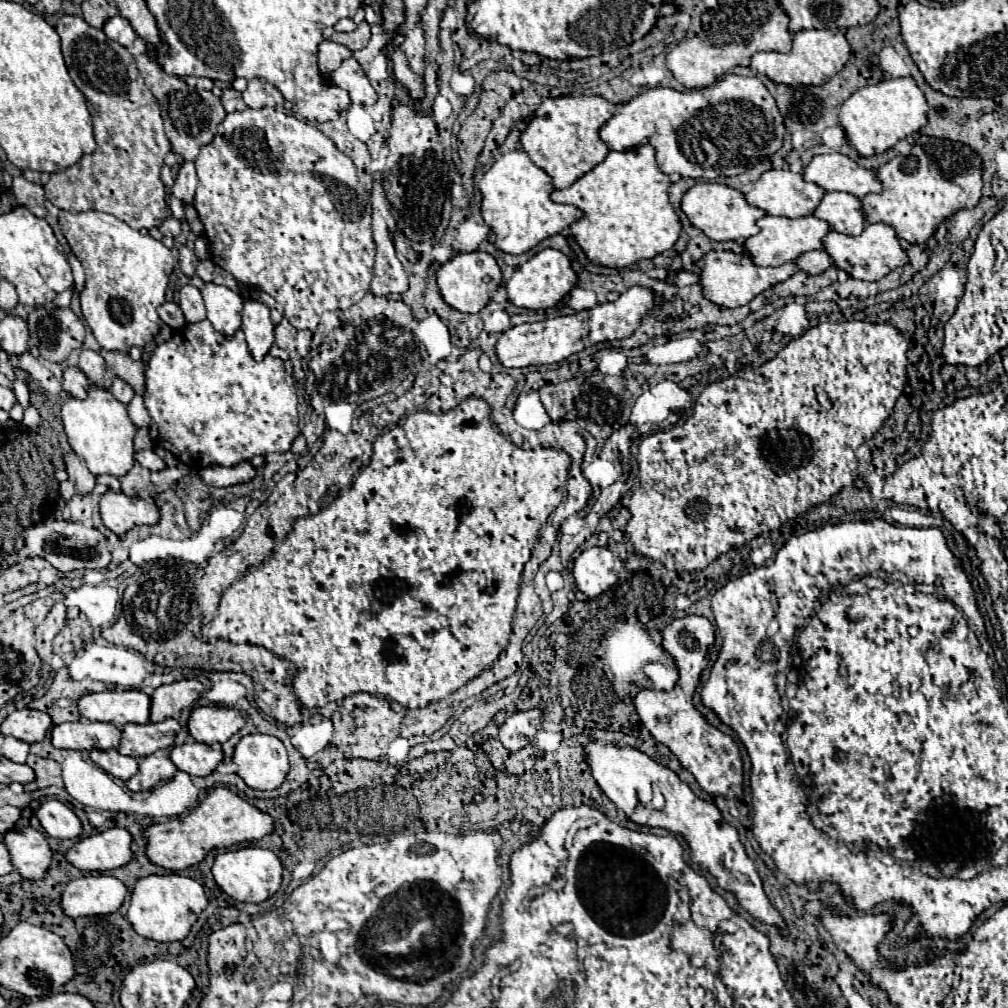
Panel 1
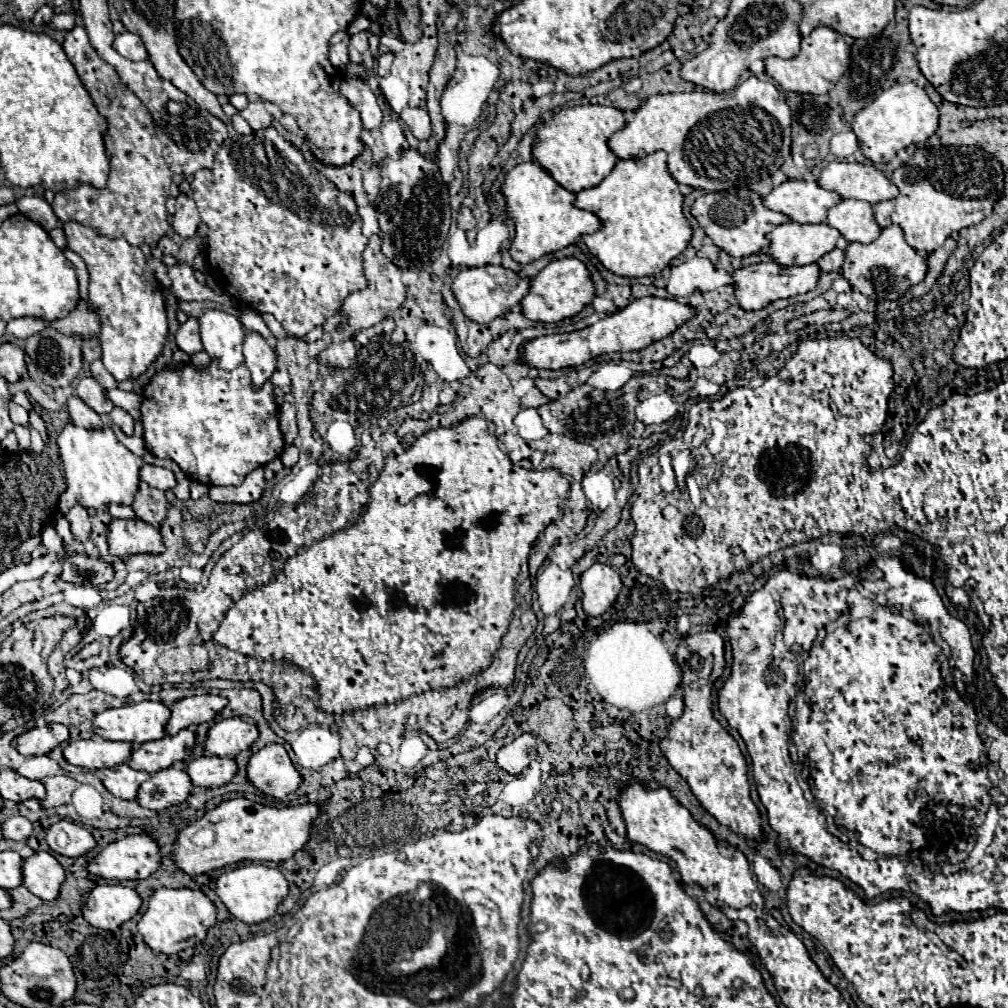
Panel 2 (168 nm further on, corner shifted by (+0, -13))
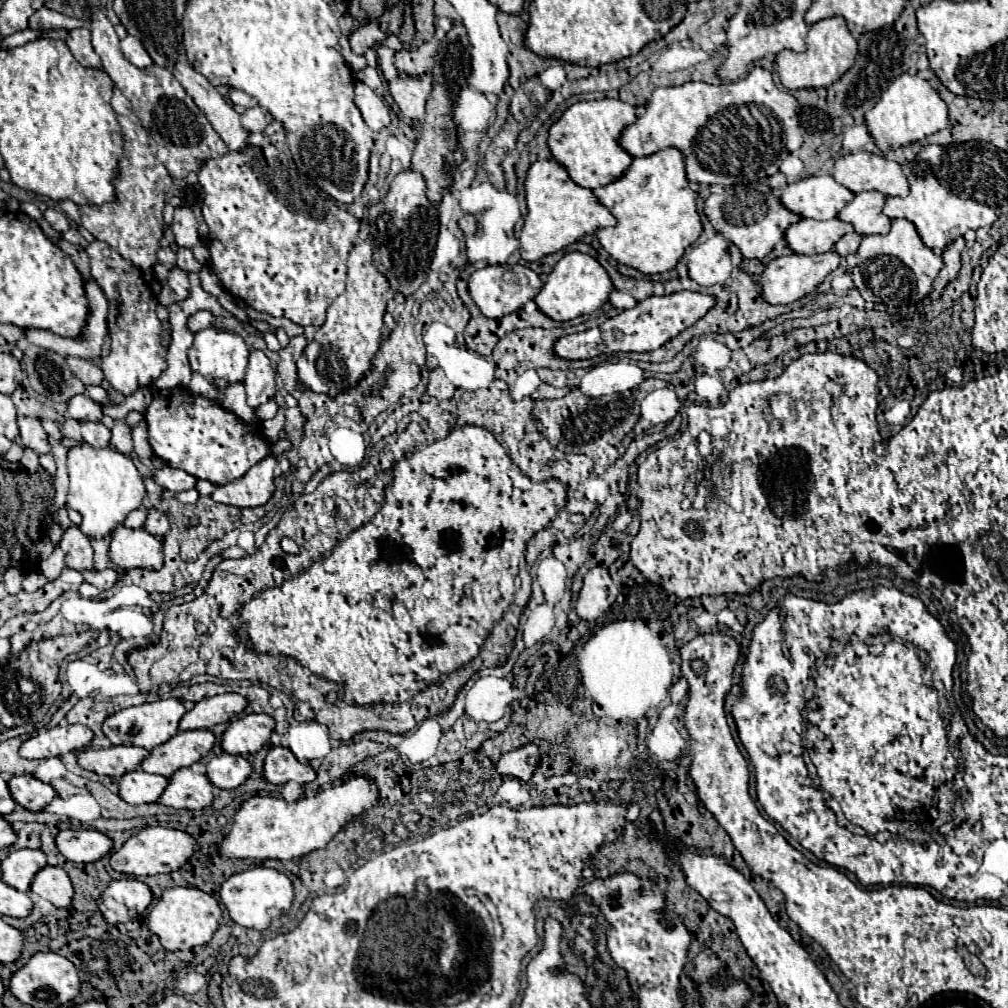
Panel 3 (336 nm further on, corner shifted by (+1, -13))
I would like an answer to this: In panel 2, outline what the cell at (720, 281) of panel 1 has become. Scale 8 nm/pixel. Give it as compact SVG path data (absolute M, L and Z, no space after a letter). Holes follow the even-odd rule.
M770 261L770 263L756 263L750 267L742 267L734 271L732 277L734 277L734 289L736 289L736 299L740 307L746 311L754 311L754 309L766 307L772 301L788 299L788 297L812 291L812 287L816 287L818 283L820 267L818 263L810 263L804 267L780 267L778 263Z

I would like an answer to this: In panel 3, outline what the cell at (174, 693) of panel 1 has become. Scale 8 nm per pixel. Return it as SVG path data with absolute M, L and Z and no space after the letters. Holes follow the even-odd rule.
M223 693L197 701L179 721L179 729L211 729L217 723L229 721L245 709L247 701L237 693Z

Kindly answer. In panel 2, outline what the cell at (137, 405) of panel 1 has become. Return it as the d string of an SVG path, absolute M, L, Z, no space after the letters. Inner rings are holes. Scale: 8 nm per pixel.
M110 389L110 391L108 391L108 399L110 399L116 407L128 411L134 419L140 419L140 403L142 403L142 397L140 397L140 395L136 395L136 393L126 393L126 391L120 391L120 389Z

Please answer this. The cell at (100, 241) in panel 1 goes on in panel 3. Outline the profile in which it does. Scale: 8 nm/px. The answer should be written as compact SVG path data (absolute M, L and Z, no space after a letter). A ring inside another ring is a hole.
M91 241L85 247L91 259L91 279L101 287L109 303L109 337L111 353L101 359L101 369L105 379L123 395L135 393L139 387L155 381L167 367L165 349L161 345L161 321L157 319L155 307L157 299L151 285L145 281L143 271L125 259L119 251L109 247L103 241Z

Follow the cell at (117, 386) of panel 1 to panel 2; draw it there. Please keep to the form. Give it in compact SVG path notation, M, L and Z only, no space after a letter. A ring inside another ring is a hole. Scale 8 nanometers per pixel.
M114 407L108 417L110 417L110 421L112 421L114 425L118 425L126 435L132 435L132 433L134 433L134 419L132 419L132 415L126 413L124 409Z

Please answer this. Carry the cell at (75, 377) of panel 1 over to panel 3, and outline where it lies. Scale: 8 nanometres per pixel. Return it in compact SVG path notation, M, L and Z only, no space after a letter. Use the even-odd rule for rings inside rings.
M79 421L83 441L93 447L107 447L111 441L111 431L101 421Z

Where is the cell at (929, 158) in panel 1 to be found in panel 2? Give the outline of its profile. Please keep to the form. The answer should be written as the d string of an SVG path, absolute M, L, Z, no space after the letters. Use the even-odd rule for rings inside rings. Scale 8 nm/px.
M920 147L906 165L892 173L890 179L900 189L900 195L896 199L874 205L876 221L882 229L900 225L908 245L924 255L942 247L952 233L978 225L982 219L986 219L1004 191L1004 171L1000 161L980 147Z

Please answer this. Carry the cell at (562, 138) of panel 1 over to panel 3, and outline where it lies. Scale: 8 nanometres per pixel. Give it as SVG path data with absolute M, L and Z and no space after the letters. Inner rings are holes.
M601 99L601 101L581 101L571 105L559 121L555 121L549 129L547 145L553 153L553 159L561 163L569 177L585 187L585 189L597 189L601 185L607 185L615 179L619 179L625 169L631 165L631 155L625 153L619 147L619 135L621 131L635 123L635 107L619 101L619 99Z

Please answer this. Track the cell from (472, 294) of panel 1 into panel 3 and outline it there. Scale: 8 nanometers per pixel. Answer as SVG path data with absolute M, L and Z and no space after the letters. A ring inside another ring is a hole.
M487 265L483 269L473 271L469 277L469 293L477 303L479 311L489 319L501 319L503 315L521 309L541 291L541 287L541 277L523 265Z

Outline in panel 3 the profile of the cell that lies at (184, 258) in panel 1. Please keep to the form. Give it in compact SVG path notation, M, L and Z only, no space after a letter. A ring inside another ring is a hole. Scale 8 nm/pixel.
M175 267L175 269L169 271L169 279L167 279L167 283L161 287L161 293L159 293L157 301L159 301L163 307L169 307L169 305L173 305L173 303L177 303L177 301L187 299L187 297L189 297L189 289L191 289L191 285L189 285L187 273L185 273L183 269Z

